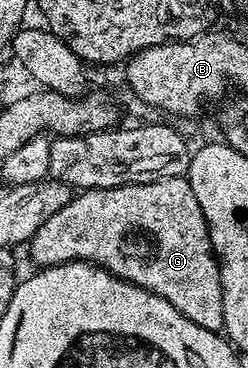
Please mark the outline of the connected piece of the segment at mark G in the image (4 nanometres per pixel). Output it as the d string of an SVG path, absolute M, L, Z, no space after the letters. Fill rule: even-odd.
M188 176L168 177L167 179L159 179L155 183L143 183L142 185L124 185L114 189L87 189L78 192L73 200L67 203L67 207L63 207L63 211L55 211L55 215L51 215L51 219L47 219L47 223L43 223L43 227L39 227L39 231L35 231L32 241L28 242L28 249L30 255L33 256L34 266L62 265L68 261L90 261L97 268L105 269L111 275L115 275L135 287L143 287L155 295L167 299L167 303L171 303L171 307L175 307L175 311L179 311L179 315L191 319L191 323L199 323L199 327L207 327L207 331L215 331L216 333L221 333L224 330L221 262L217 260L213 250L209 224L203 215L203 207L199 207L199 199L195 199L195 191L191 191Z

